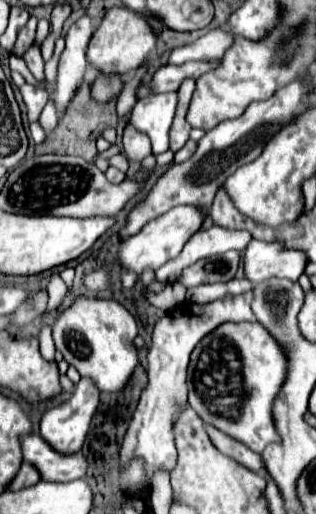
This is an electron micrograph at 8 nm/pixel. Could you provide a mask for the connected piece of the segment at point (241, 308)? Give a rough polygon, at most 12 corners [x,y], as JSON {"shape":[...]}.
{"shape":[[248,291],[186,303],[156,321],[148,385],[122,463],[148,479],[174,469],[170,423],[188,403],[187,369],[218,325],[254,321]]}

